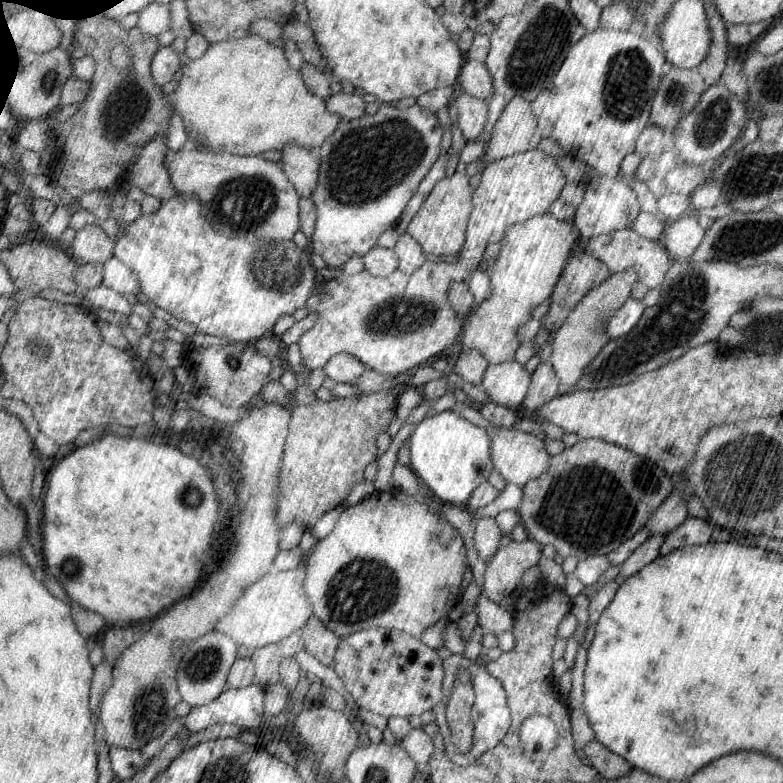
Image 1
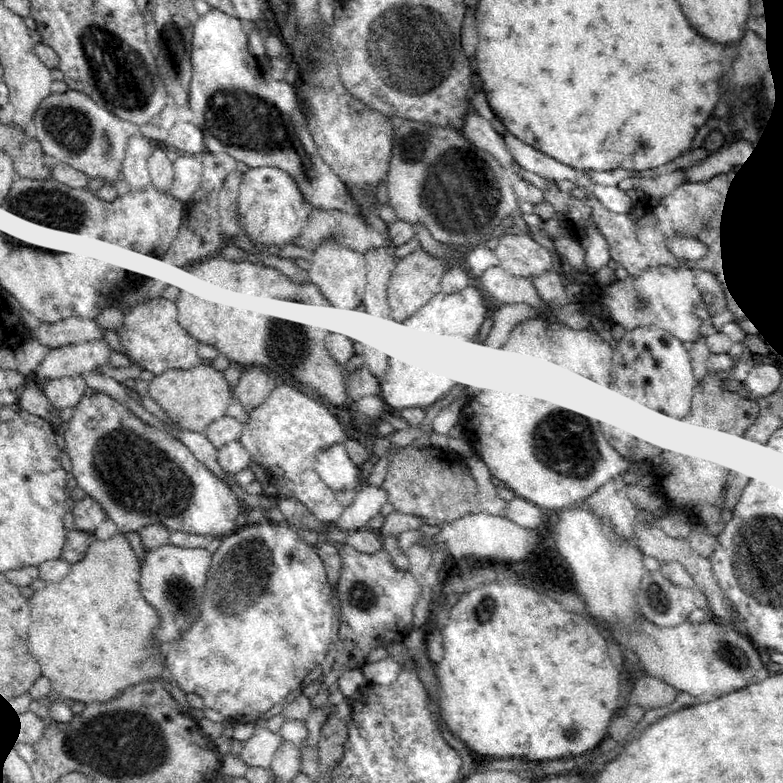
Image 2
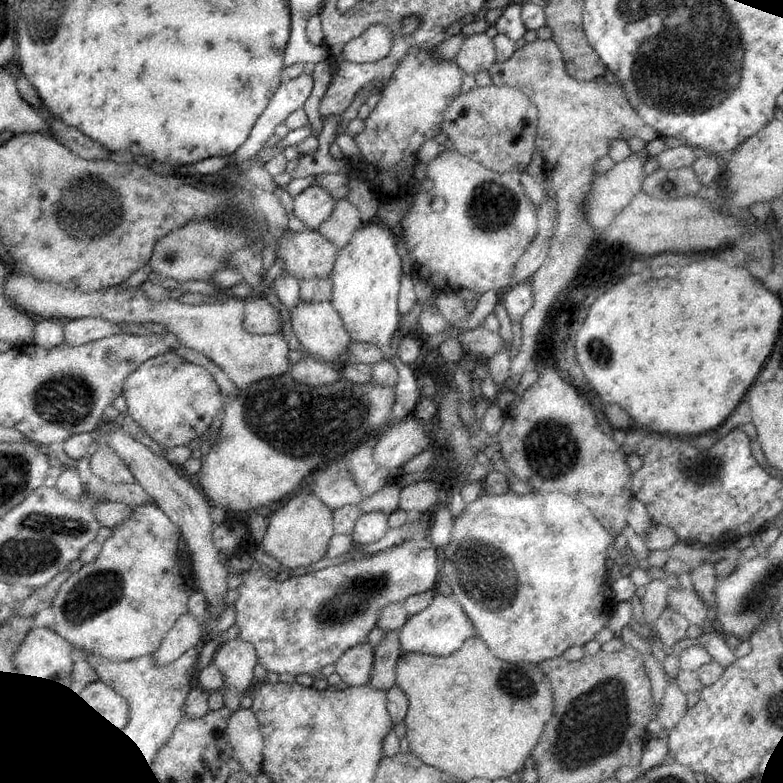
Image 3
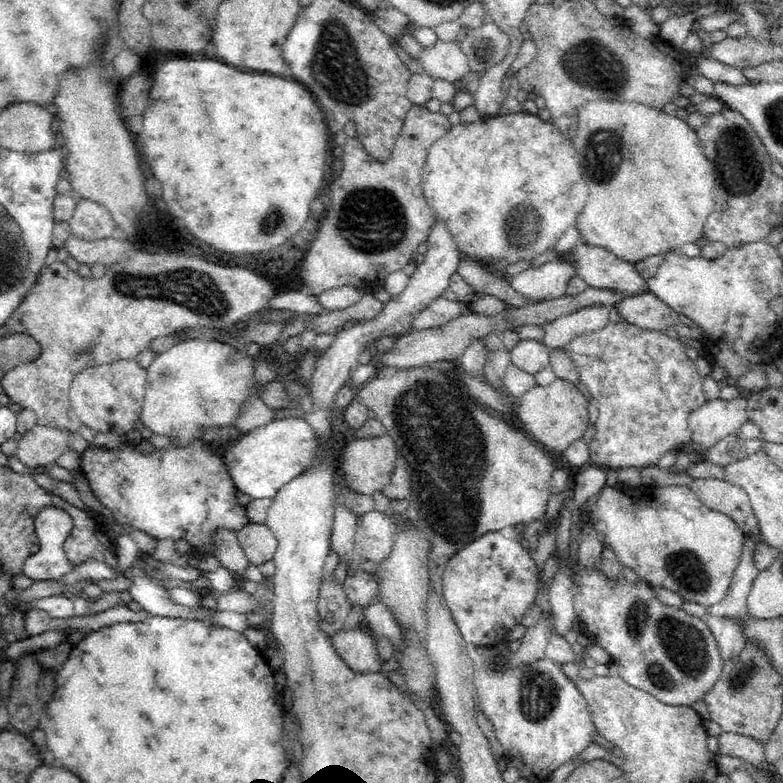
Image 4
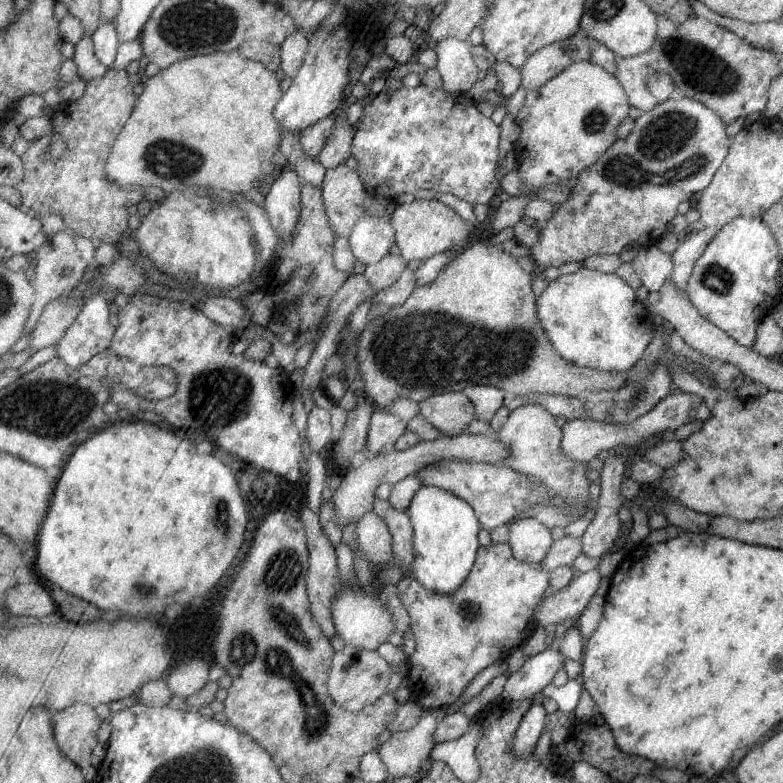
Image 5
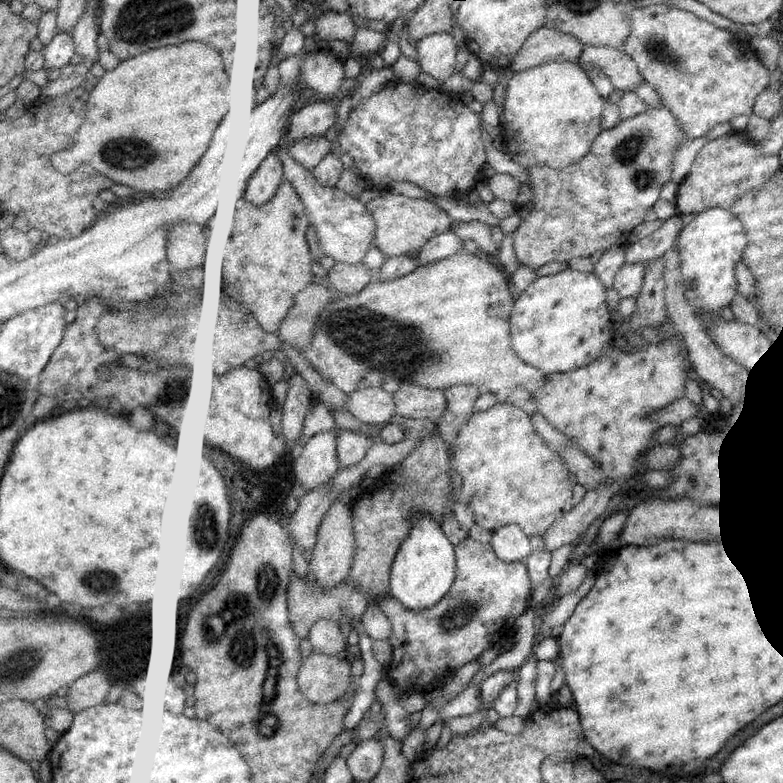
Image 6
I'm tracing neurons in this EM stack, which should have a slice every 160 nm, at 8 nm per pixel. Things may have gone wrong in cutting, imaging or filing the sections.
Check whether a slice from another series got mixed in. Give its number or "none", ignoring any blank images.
none

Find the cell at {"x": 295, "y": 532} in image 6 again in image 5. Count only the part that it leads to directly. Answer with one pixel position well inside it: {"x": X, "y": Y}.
{"x": 354, "y": 498}

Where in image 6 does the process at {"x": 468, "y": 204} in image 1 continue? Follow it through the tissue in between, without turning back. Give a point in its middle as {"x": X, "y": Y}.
{"x": 404, "y": 224}

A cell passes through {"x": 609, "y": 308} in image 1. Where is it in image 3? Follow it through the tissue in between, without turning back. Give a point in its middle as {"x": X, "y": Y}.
{"x": 259, "y": 317}

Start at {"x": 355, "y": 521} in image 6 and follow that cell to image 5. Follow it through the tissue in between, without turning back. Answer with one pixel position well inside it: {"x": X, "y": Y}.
{"x": 399, "y": 524}

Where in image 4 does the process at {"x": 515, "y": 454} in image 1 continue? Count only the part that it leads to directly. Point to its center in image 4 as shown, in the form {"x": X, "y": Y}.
{"x": 368, "y": 462}

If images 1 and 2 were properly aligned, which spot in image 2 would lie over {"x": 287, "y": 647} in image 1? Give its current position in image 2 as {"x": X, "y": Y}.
{"x": 626, "y": 503}

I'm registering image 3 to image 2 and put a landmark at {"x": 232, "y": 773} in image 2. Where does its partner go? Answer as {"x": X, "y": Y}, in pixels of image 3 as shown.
{"x": 653, "y": 649}

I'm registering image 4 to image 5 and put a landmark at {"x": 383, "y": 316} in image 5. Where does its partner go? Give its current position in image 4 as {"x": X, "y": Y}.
{"x": 466, "y": 374}

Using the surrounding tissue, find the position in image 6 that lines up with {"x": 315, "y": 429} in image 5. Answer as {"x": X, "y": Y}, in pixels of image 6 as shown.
{"x": 289, "y": 425}

